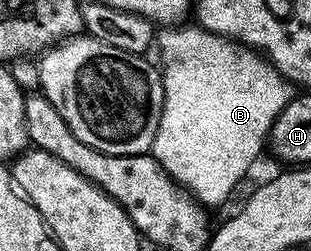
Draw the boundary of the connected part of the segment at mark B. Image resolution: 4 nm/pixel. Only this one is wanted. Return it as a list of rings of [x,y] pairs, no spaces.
[[[192,25],[189,31],[184,29],[164,29],[158,35],[158,47],[160,43],[160,55],[164,58],[165,67],[162,67],[162,78],[164,81],[164,104],[162,105],[162,117],[158,121],[158,133],[152,142],[150,152],[153,159],[158,160],[164,172],[173,181],[184,188],[189,195],[193,196],[197,203],[205,208],[213,209],[219,203],[224,203],[228,199],[228,194],[239,185],[244,179],[244,174],[252,167],[252,162],[260,155],[260,150],[265,150],[266,140],[269,138],[274,121],[282,113],[282,109],[294,97],[293,84],[289,83],[267,59],[258,51],[253,51],[251,47],[246,47],[242,43],[237,43],[234,39],[227,39],[221,35],[215,35],[205,31],[199,25]]]

